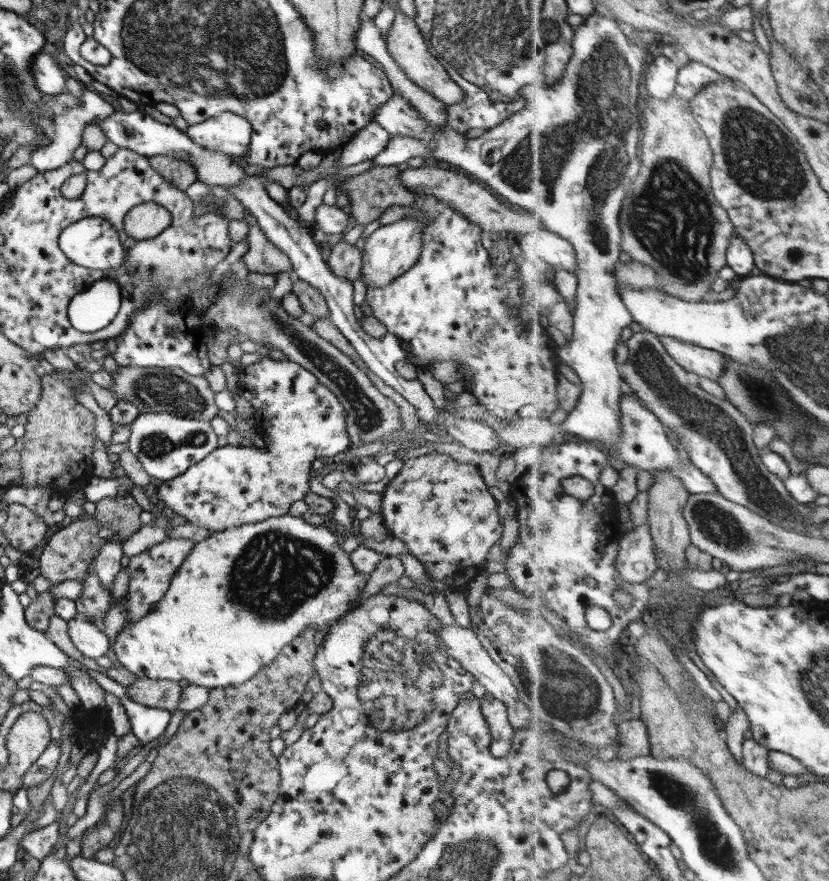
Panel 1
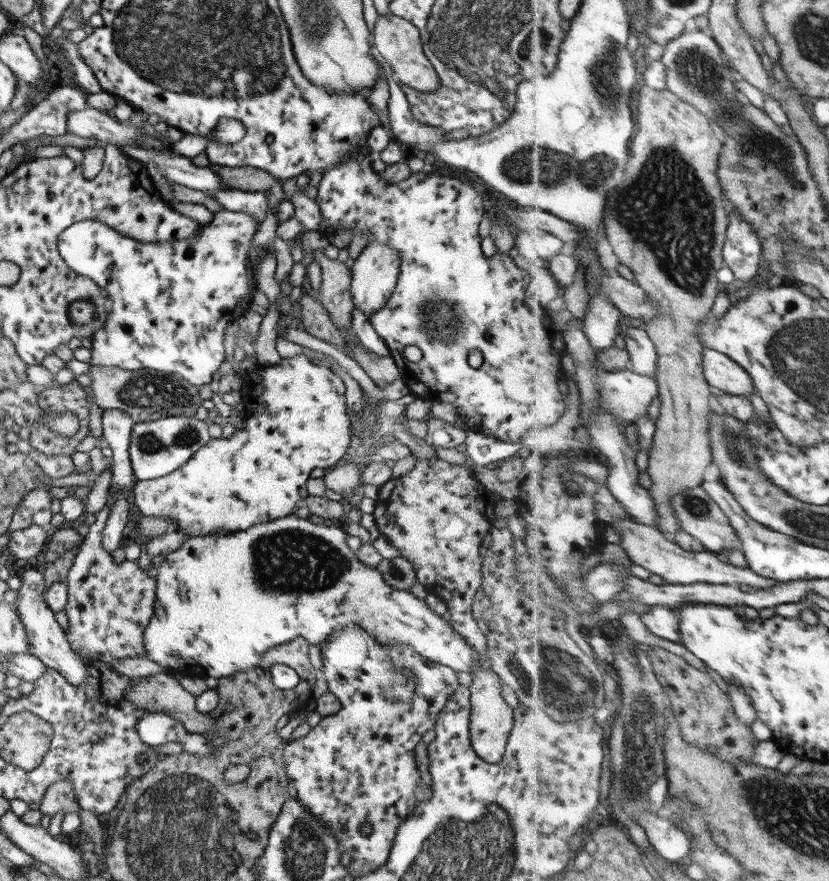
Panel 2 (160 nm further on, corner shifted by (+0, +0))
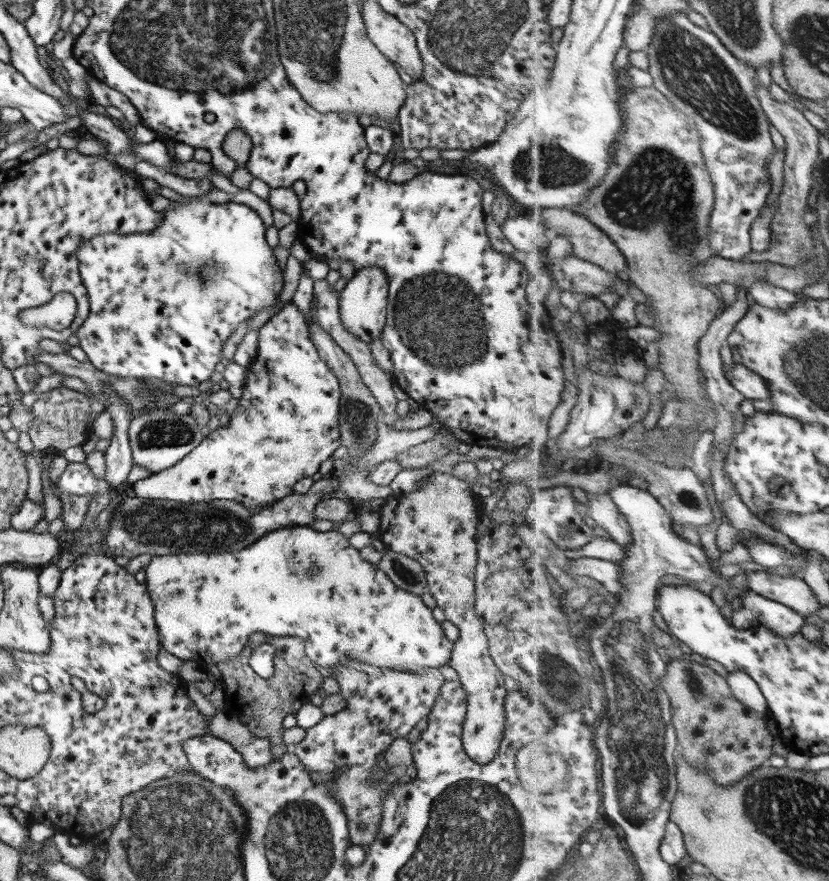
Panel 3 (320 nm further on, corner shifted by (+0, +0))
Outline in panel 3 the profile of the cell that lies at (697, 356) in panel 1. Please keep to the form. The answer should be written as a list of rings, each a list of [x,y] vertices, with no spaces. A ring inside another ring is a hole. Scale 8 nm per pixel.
[[[734,363],[730,368],[725,368],[724,371],[728,373],[728,379],[733,383],[733,386],[748,399],[771,400],[771,387],[763,375],[757,374],[757,372],[753,372],[753,370],[738,363]]]

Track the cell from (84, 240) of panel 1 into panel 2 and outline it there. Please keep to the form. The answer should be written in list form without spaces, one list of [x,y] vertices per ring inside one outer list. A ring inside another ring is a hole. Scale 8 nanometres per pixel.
[[[221,209],[212,212],[211,220],[203,223],[193,236],[174,241],[139,242],[133,237],[126,237],[119,234],[116,230],[113,230],[111,226],[91,219],[74,222],[71,226],[63,230],[63,232],[59,233],[56,247],[64,263],[75,274],[86,276],[89,281],[95,283],[97,289],[103,294],[103,297],[107,297],[109,304],[111,304],[111,308],[107,308],[104,305],[103,312],[107,318],[105,318],[103,326],[97,328],[97,330],[91,334],[91,361],[99,367],[113,366],[123,370],[147,368],[166,372],[167,374],[179,374],[179,376],[187,380],[187,382],[199,387],[208,384],[211,378],[213,378],[213,372],[218,371],[225,358],[223,348],[223,342],[225,342],[223,333],[225,332],[225,328],[238,318],[240,311],[238,305],[242,303],[241,298],[245,297],[252,288],[255,288],[254,283],[252,283],[253,274],[251,272],[251,263],[249,259],[247,259],[247,252],[249,252],[251,248],[251,240],[253,240],[253,234],[255,234],[255,230],[257,230],[258,226],[259,223],[255,221],[255,217],[252,217],[250,214]]]

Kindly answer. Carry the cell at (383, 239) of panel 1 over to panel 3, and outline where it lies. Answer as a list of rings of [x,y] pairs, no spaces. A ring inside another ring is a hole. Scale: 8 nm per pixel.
[[[376,266],[355,269],[354,275],[339,292],[337,313],[341,325],[359,340],[368,344],[379,337],[385,323],[387,306],[387,279]]]

